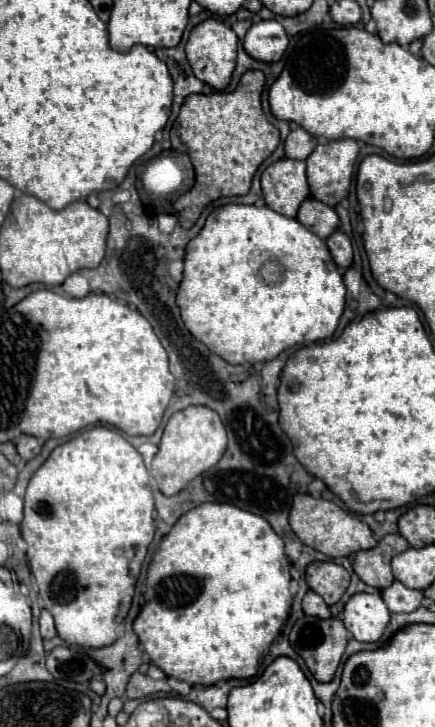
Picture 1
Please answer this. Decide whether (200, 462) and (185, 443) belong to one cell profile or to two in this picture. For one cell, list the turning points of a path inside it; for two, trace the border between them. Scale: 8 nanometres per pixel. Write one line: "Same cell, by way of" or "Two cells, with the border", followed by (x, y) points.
Same cell, by way of (194, 457)

